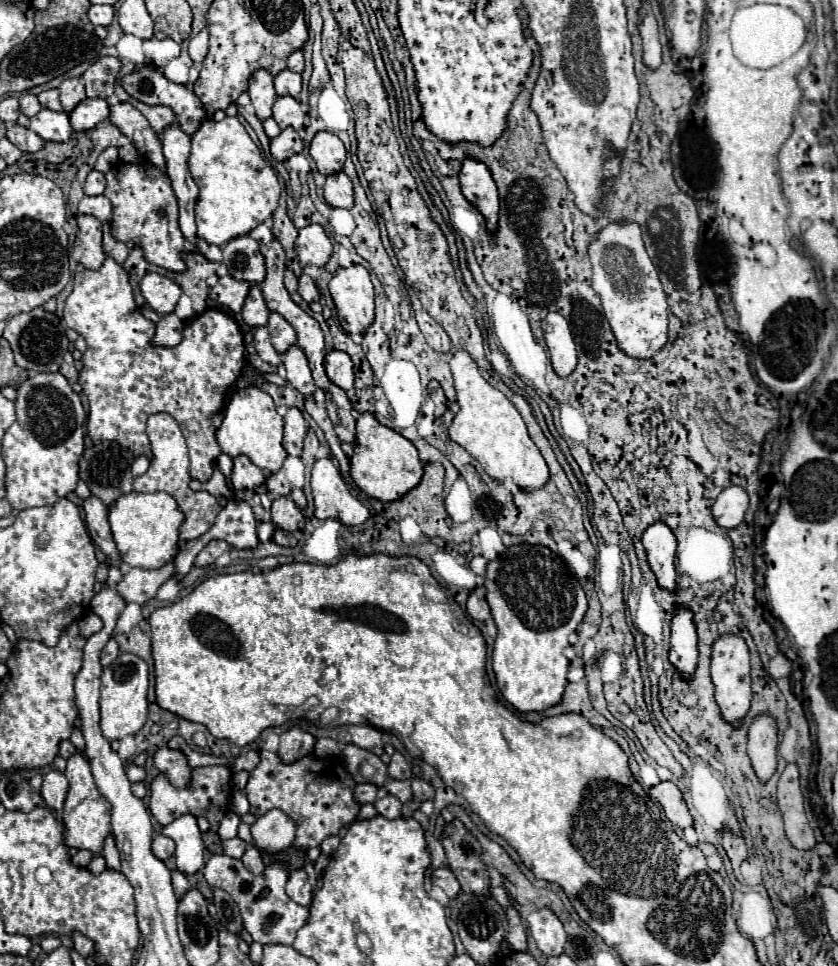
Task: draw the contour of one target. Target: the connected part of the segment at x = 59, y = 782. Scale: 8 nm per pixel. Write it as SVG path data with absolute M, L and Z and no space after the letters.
M49 770L45 774L41 796L43 796L43 800L45 800L45 804L49 808L61 810L63 802L65 802L65 796L67 796L67 790L69 790L69 782L67 782L67 778L65 778L63 772Z

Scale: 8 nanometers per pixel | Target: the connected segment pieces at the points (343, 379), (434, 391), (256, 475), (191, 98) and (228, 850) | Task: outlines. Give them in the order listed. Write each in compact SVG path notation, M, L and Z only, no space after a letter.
M333 350L325 356L325 370L333 384L337 384L343 390L349 390L353 386L353 362L345 352Z
M431 380L429 382L429 396L431 396L431 400L435 402L435 416L439 418L439 416L443 416L443 412L447 410L447 406L445 406L445 402L447 402L447 398L445 398L445 392L443 392L443 388L439 386L439 382L435 382L435 380Z
M237 456L233 464L231 482L237 490L253 490L265 484L265 474L247 456Z
M143 66L143 68L139 68L139 70L133 70L131 74L119 78L119 82L121 82L121 86L125 88L125 92L127 92L129 96L137 98L139 102L145 102L145 104L151 104L151 106L153 106L153 104L163 104L163 106L173 108L173 112L175 112L175 116L177 116L177 122L181 124L181 128L183 128L189 136L193 136L195 130L197 130L197 128L201 126L201 122L205 120L205 110L203 110L199 98L195 96L195 92L189 90L187 86L183 86L183 84L173 84L173 82L169 82L155 66Z
M231 838L231 840L223 840L223 850L225 850L225 854L227 856L231 856L231 858L241 858L243 856L243 852L247 850L247 842L245 840L241 840L241 838Z

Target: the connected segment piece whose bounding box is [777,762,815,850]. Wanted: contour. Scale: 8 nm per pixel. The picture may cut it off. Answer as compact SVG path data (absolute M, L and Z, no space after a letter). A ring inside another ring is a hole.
M789 762L779 778L779 794L777 794L779 810L785 820L785 832L789 842L799 850L809 850L815 846L815 836L809 826L803 808L803 794L799 786L799 768L795 762Z

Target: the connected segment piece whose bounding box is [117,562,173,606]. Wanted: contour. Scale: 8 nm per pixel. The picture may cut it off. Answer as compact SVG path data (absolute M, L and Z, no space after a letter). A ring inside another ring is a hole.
M173 562L157 568L157 570L143 570L143 568L131 568L127 576L117 584L117 592L125 602L145 604L151 598L155 598L155 592L163 582L167 582L173 574Z

